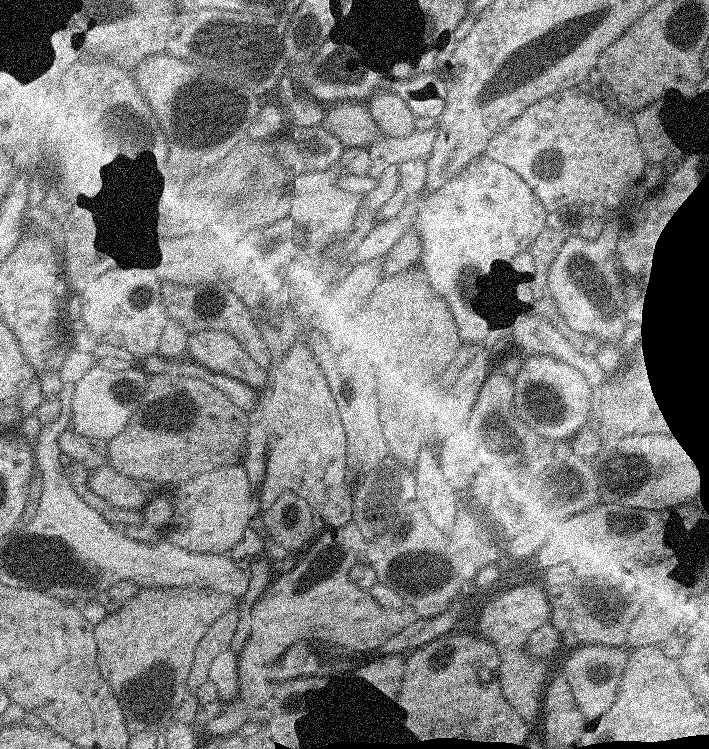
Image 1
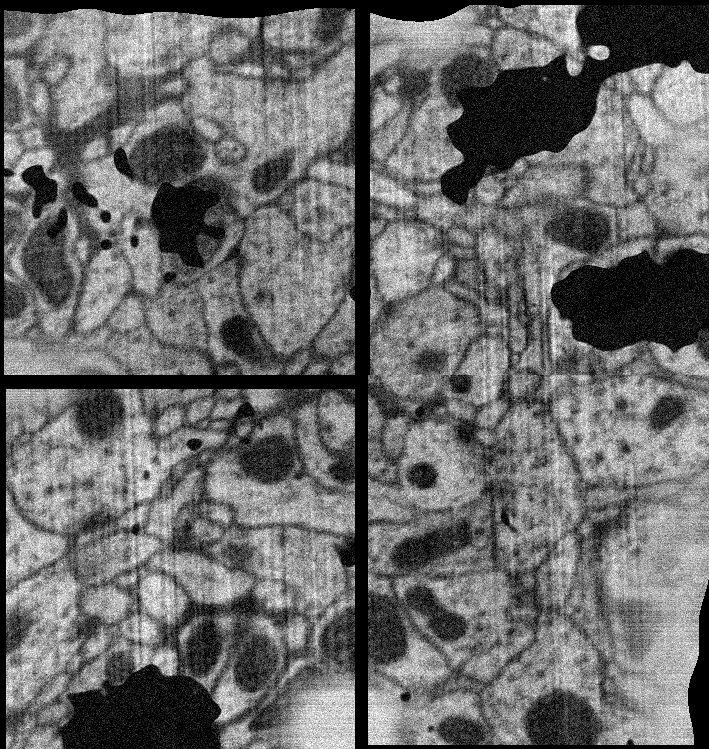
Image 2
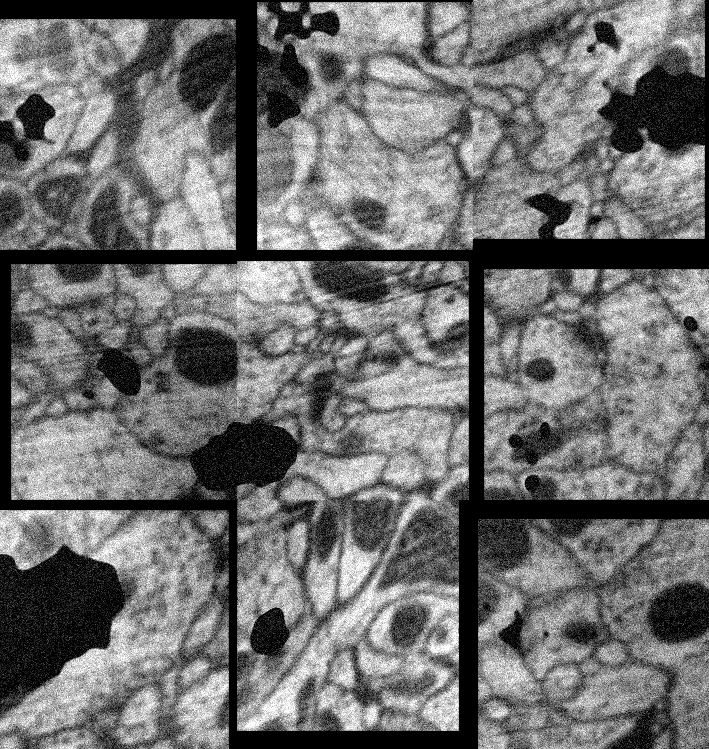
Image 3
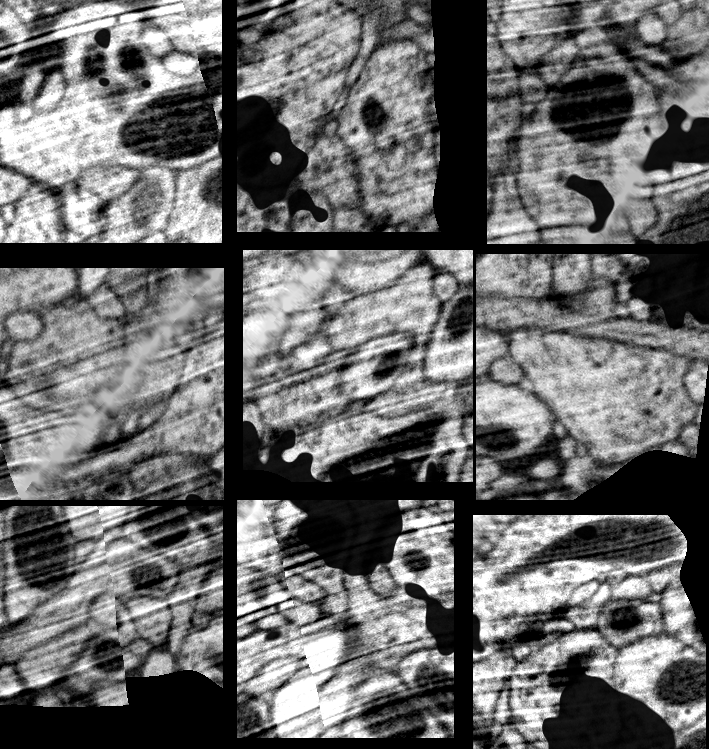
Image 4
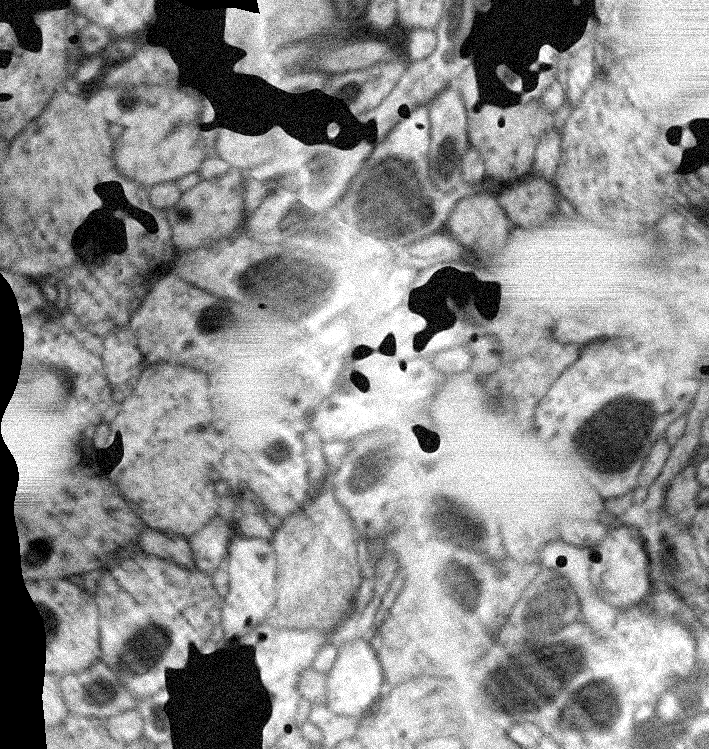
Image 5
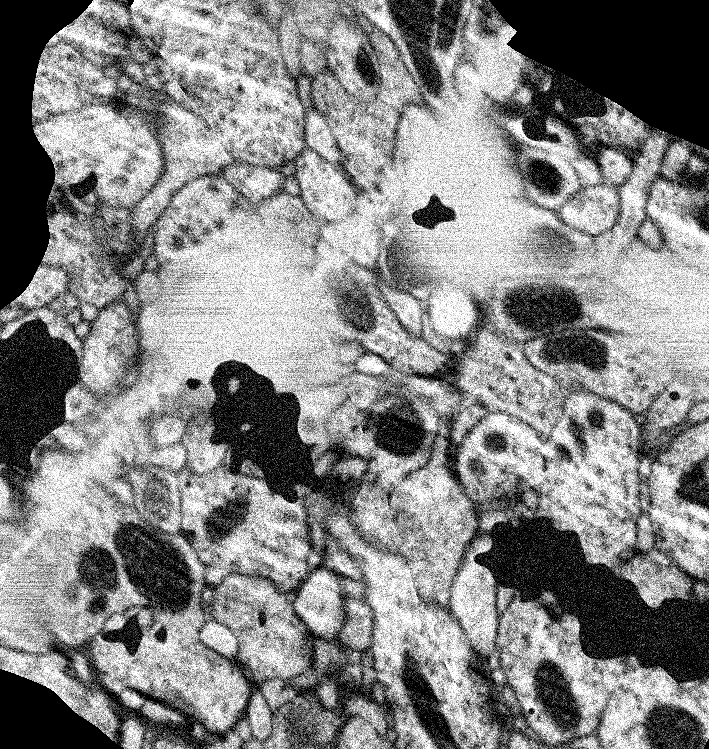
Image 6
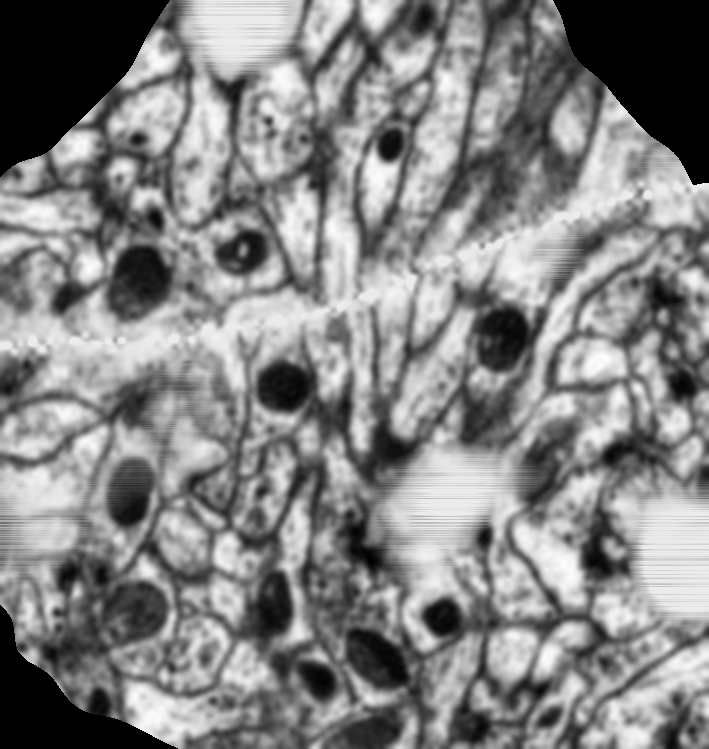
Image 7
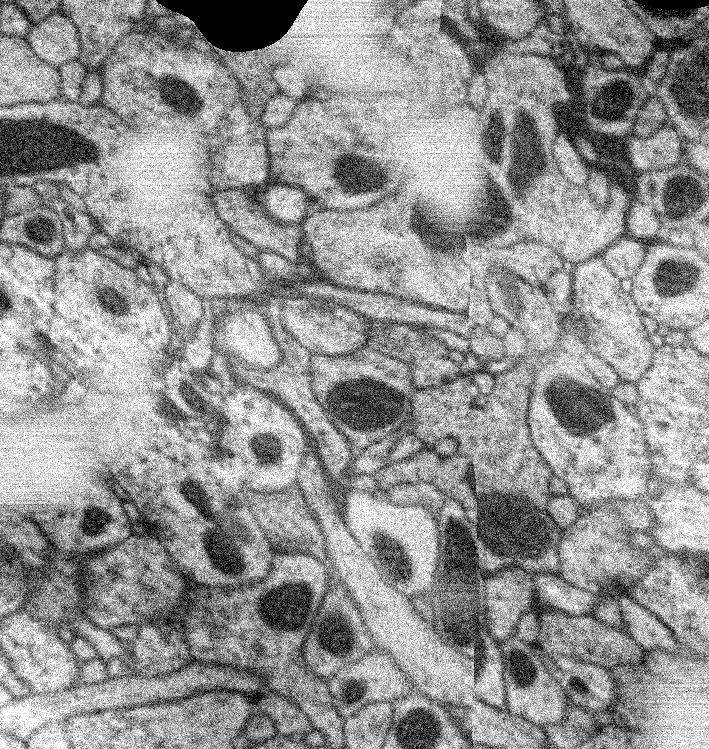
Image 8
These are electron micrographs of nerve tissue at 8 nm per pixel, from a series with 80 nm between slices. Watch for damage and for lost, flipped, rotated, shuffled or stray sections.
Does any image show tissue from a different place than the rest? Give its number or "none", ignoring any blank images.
7

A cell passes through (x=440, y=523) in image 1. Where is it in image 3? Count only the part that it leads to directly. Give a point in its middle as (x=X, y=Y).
(x=204, y=196)

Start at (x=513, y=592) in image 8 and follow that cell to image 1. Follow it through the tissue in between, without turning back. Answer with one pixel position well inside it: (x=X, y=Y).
(x=395, y=120)

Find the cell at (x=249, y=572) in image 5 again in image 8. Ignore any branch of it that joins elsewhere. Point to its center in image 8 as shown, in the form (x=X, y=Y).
(x=187, y=309)

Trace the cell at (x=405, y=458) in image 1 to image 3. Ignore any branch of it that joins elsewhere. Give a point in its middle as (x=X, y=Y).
(x=267, y=278)

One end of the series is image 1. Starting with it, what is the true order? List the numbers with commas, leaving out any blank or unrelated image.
1, 2, 3, 5, 6, 4, 8

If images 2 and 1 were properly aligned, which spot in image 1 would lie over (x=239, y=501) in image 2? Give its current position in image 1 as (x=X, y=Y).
(x=311, y=199)

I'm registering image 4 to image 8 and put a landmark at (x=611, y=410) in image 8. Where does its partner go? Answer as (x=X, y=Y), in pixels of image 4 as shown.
(x=553, y=116)

